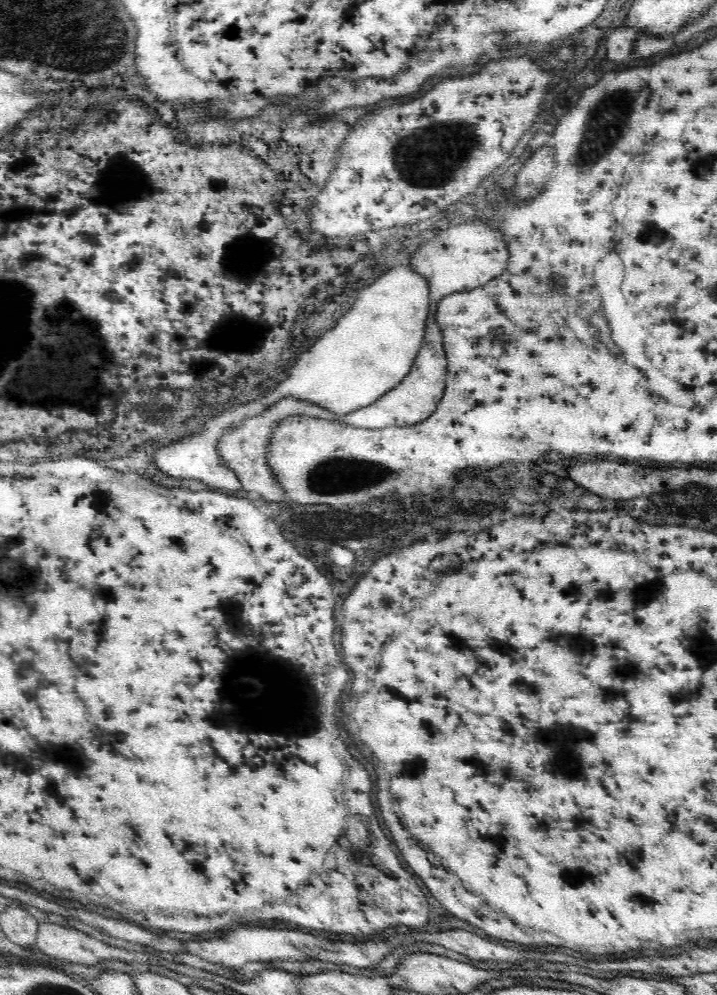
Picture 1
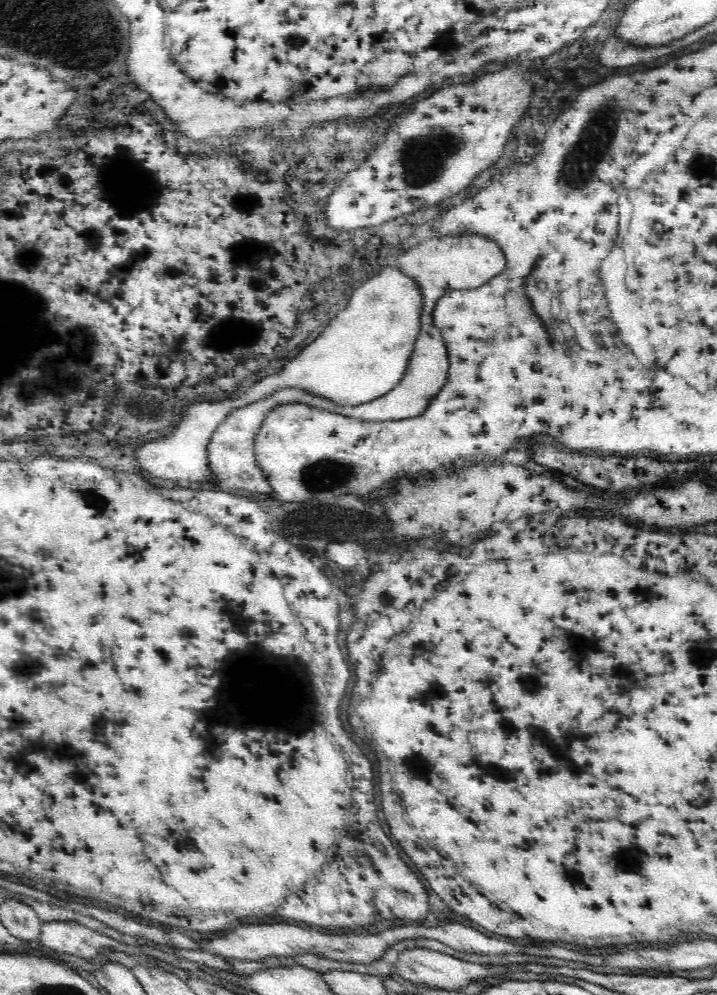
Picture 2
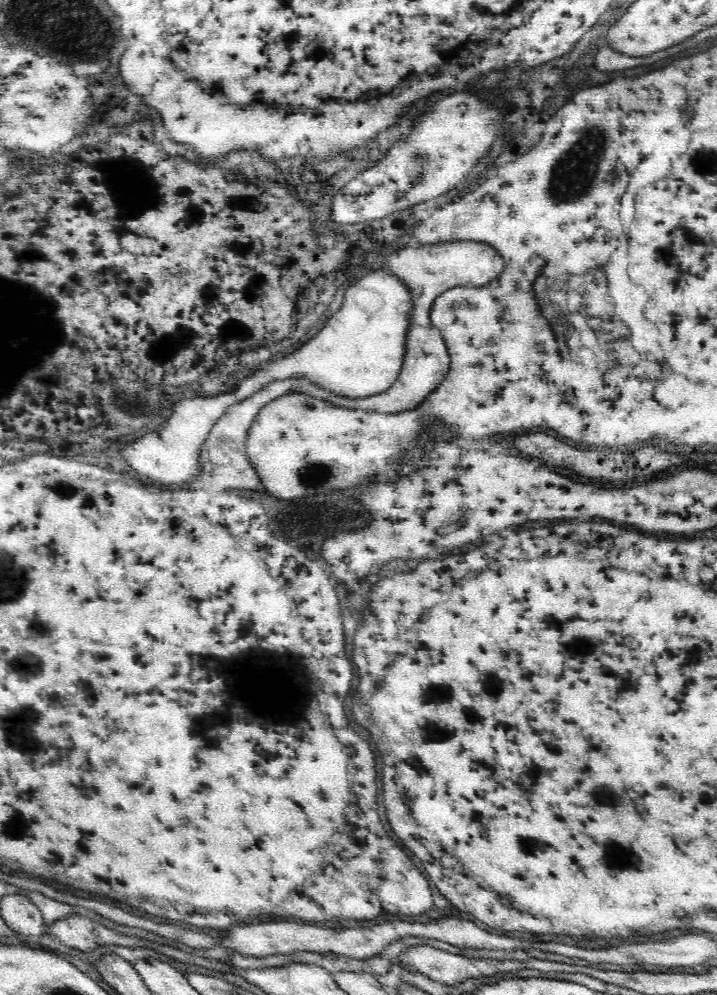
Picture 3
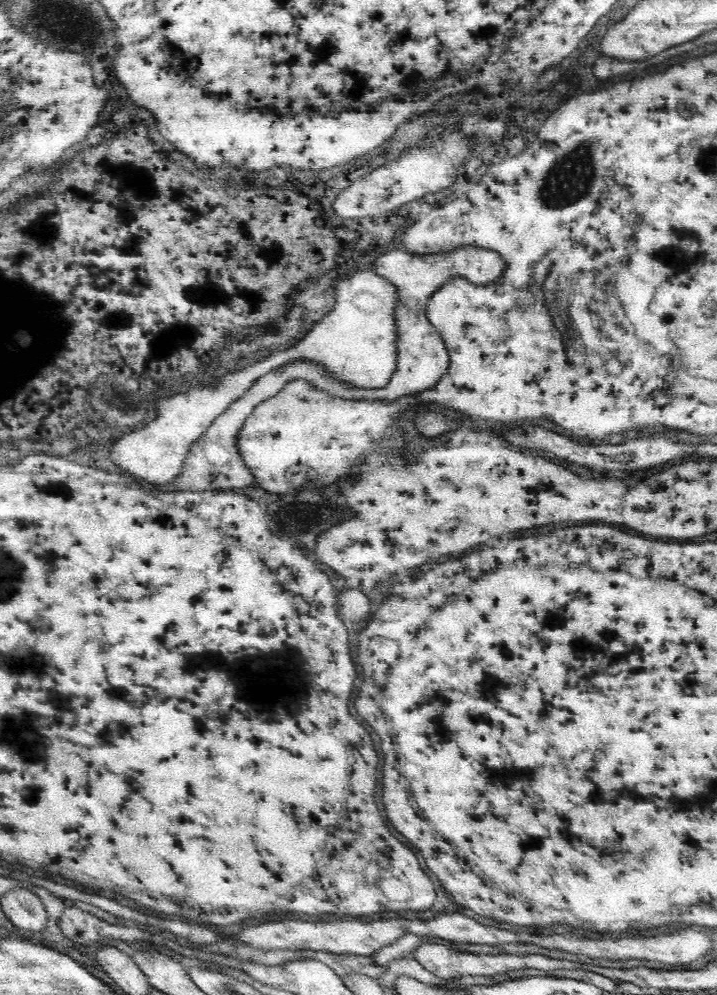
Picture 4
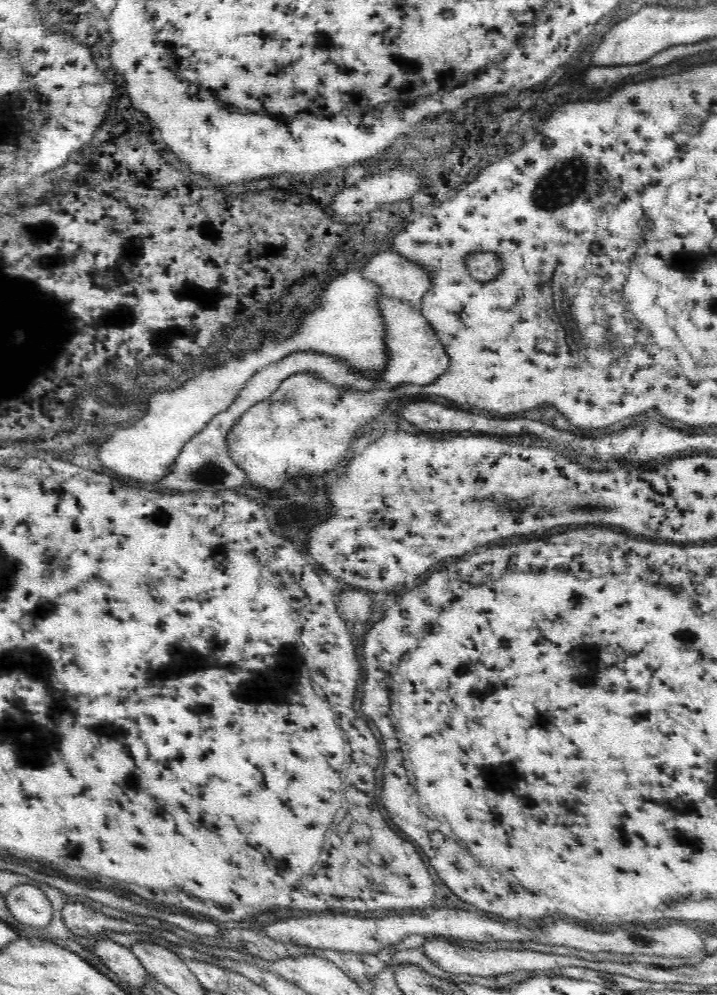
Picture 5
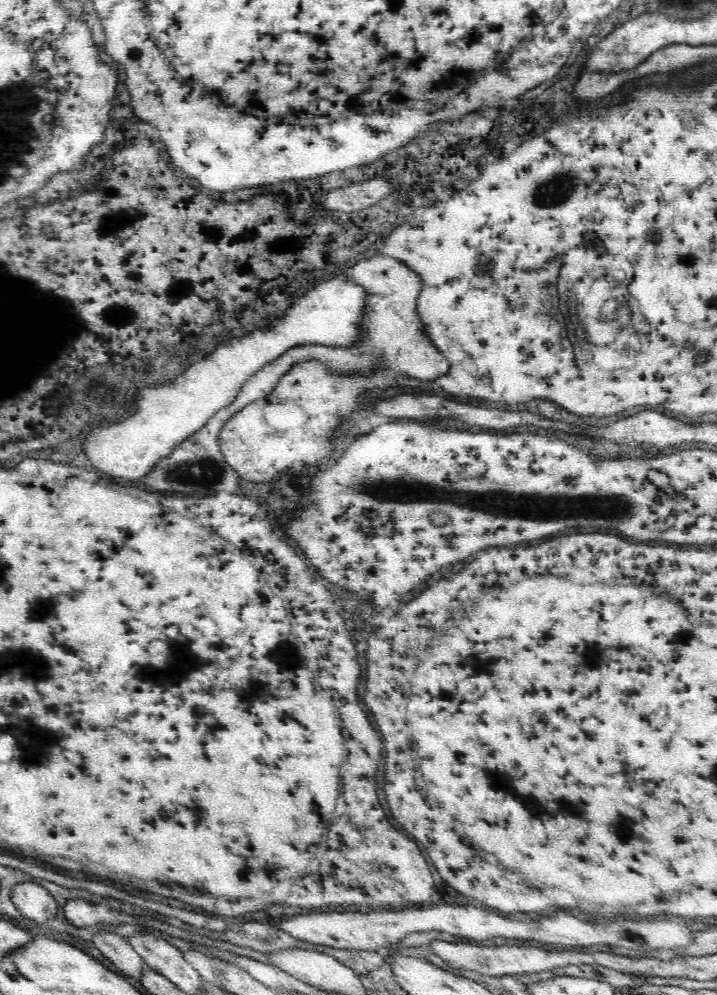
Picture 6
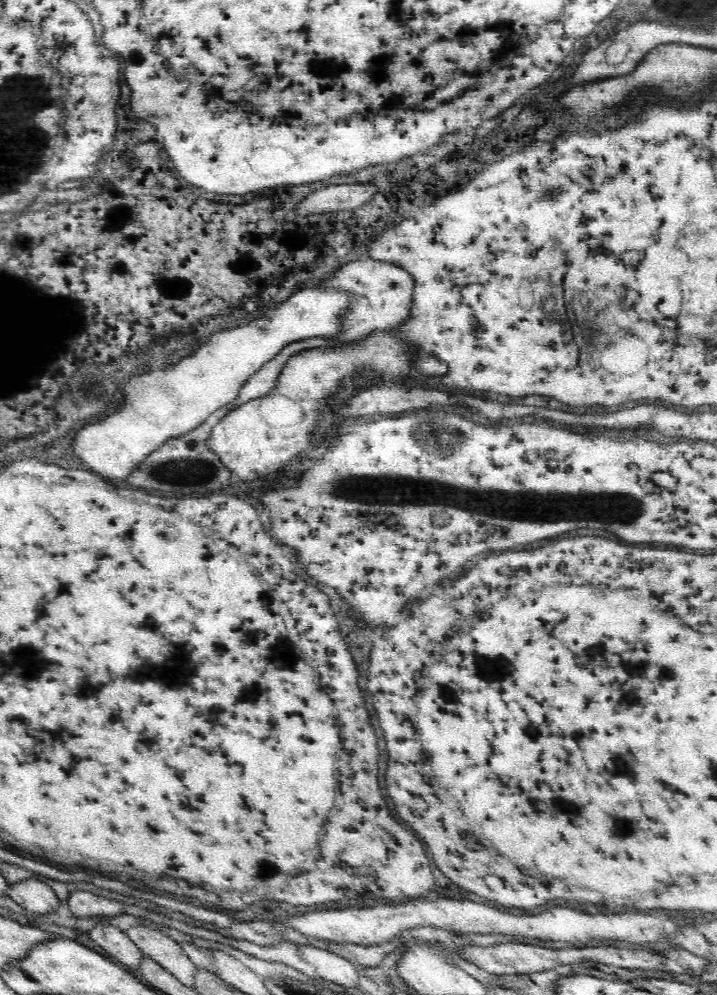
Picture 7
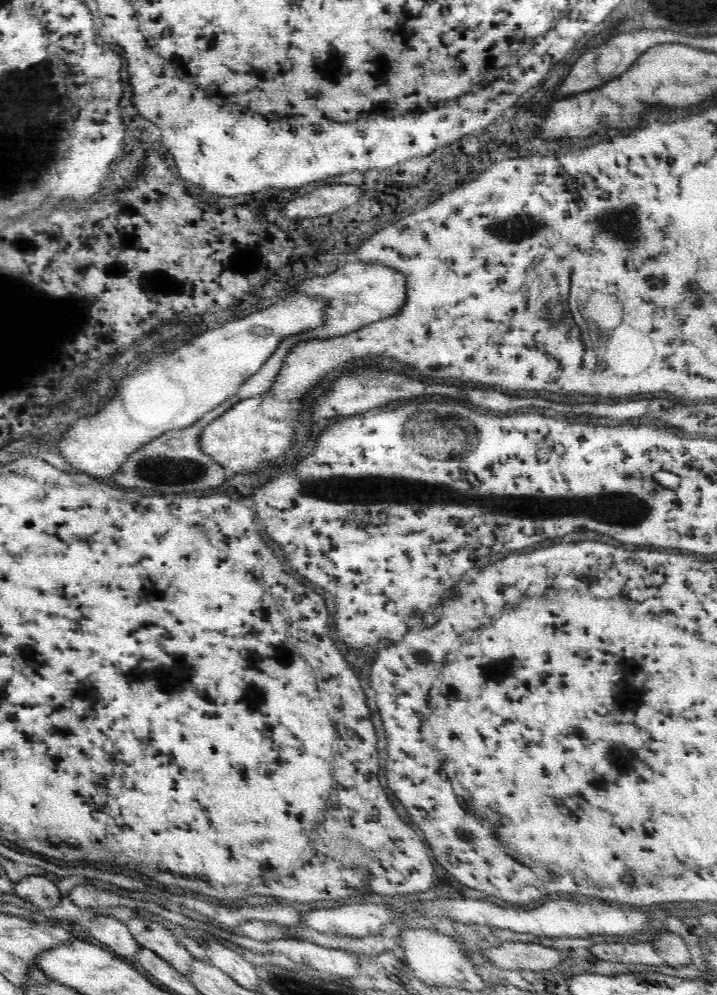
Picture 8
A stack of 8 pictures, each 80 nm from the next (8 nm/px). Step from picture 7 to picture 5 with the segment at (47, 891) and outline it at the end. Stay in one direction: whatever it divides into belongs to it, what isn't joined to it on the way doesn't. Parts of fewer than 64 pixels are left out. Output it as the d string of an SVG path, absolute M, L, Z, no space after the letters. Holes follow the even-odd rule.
M37 884L13 887L4 903L17 923L33 928L46 928L51 924L53 909Z

